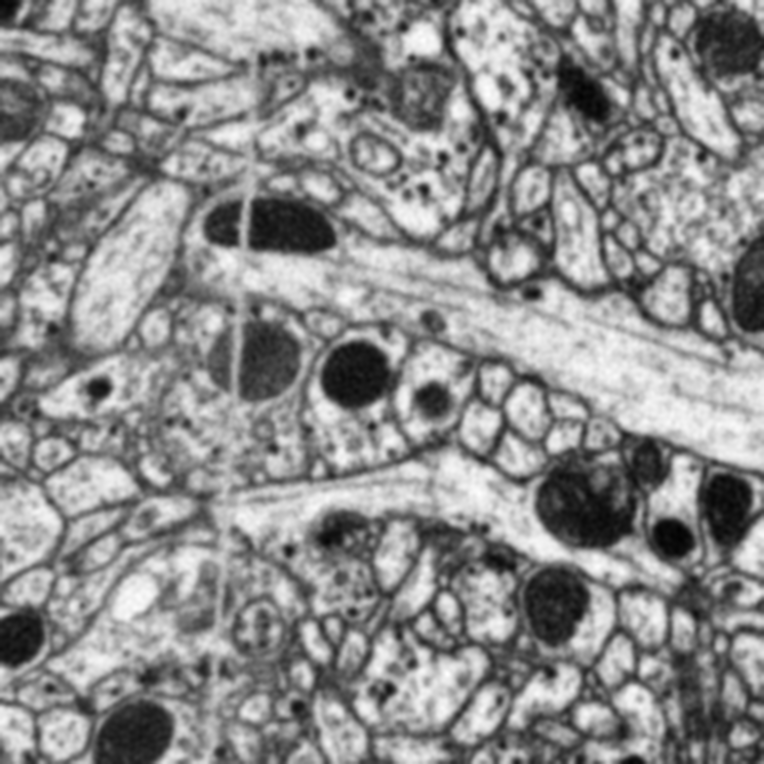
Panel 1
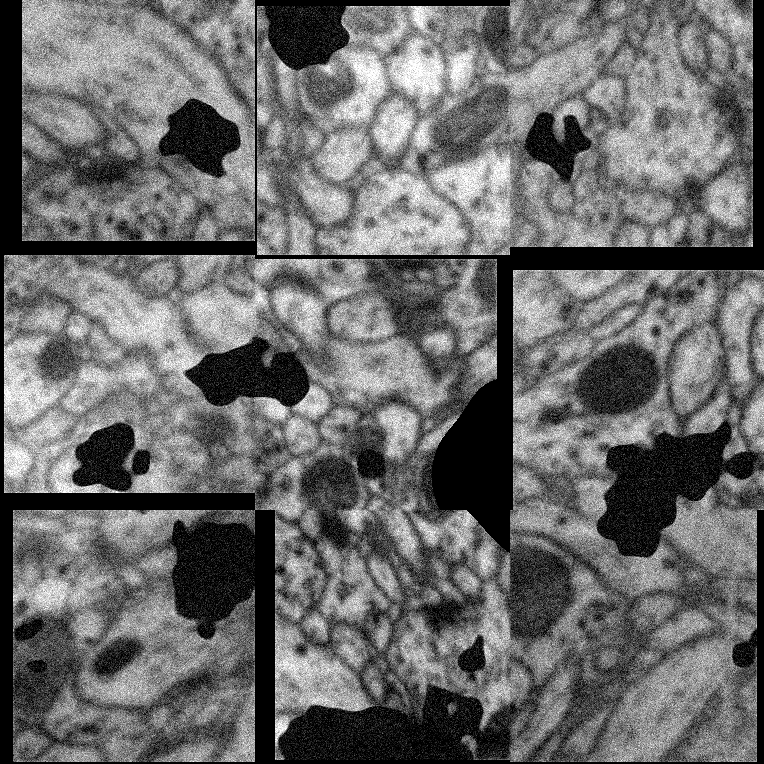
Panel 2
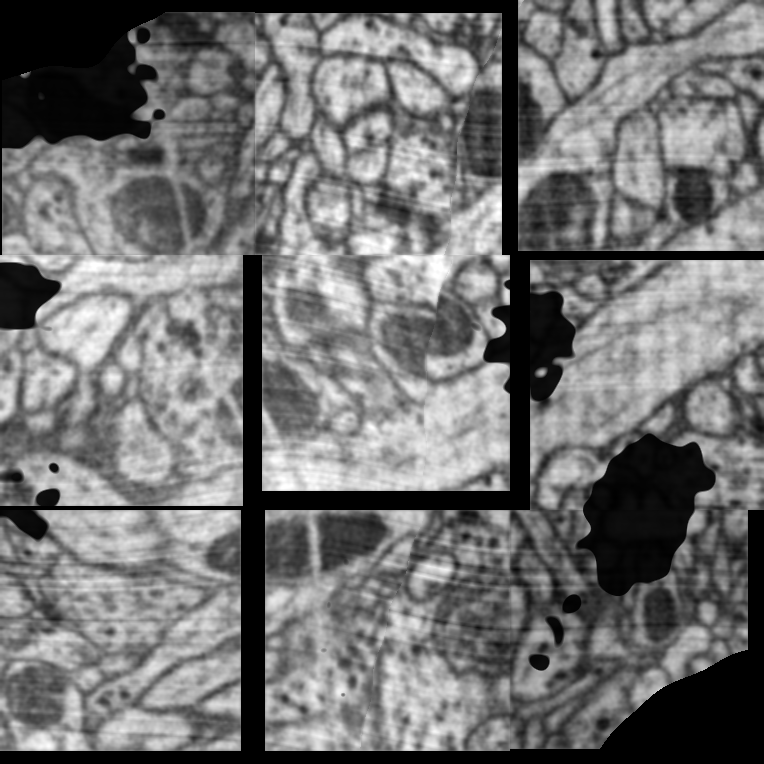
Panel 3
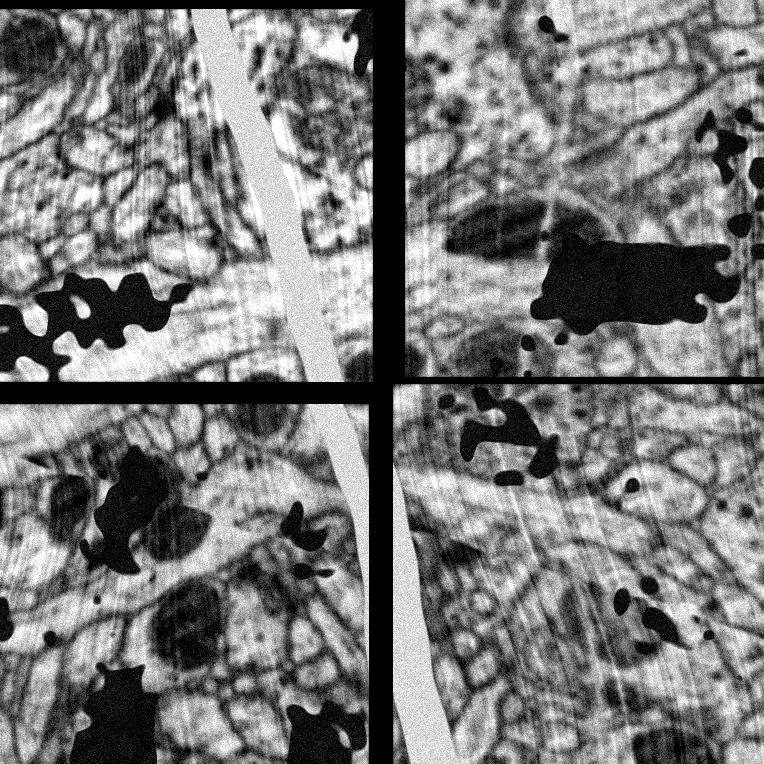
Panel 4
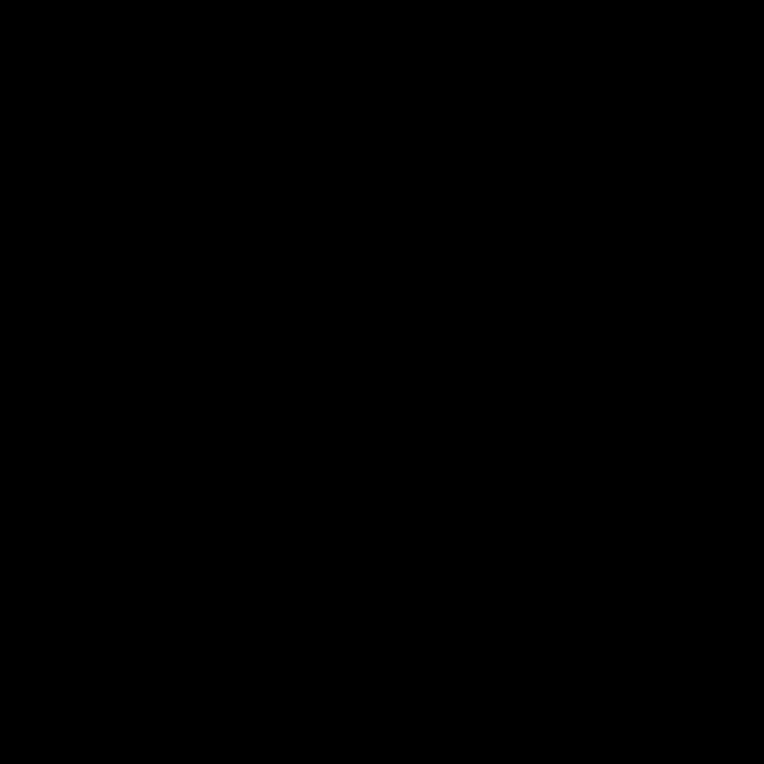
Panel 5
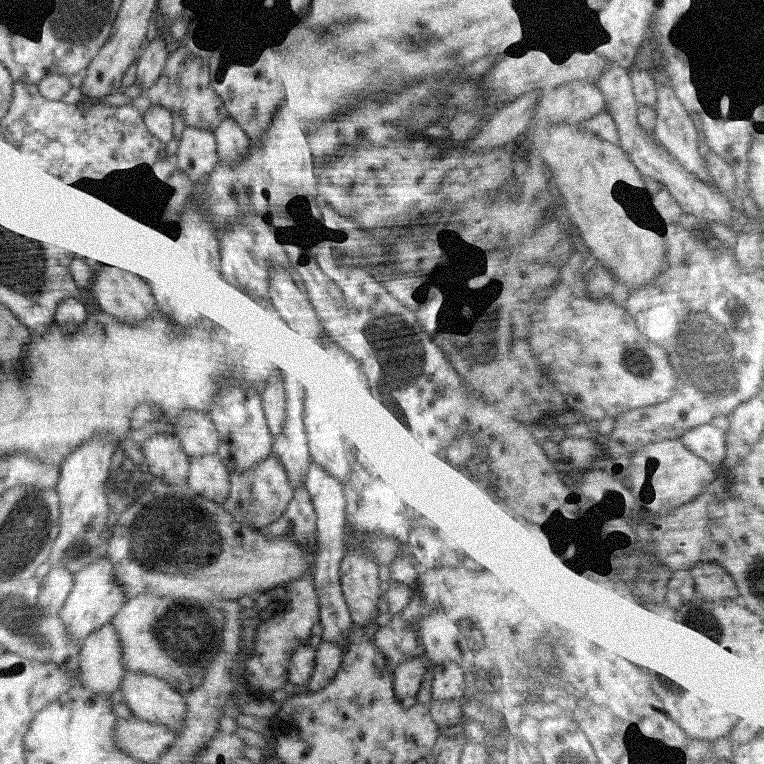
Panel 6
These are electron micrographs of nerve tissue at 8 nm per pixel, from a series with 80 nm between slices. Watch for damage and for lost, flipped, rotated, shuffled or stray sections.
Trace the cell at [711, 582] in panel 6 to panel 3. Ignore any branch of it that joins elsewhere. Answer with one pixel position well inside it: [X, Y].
[12, 249]

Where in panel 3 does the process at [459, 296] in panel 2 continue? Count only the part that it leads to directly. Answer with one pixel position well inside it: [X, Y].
[738, 473]

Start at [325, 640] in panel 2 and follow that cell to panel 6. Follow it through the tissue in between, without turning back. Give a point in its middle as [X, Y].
[231, 142]

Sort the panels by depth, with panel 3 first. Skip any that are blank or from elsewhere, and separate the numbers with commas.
3, 4, 1, 6, 2

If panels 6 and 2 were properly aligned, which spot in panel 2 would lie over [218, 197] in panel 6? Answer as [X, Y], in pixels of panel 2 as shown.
[340, 693]

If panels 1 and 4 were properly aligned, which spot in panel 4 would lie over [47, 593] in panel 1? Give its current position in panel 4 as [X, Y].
[720, 605]

